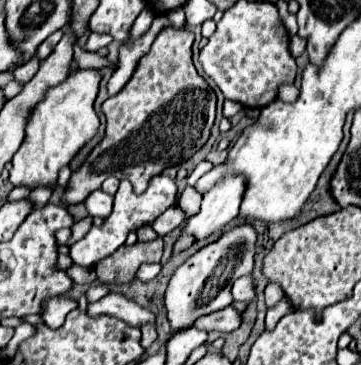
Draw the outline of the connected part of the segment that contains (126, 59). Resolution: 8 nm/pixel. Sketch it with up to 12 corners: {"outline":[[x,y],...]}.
{"outline":[[168,16],[154,18],[142,38],[120,48],[118,68],[108,80],[108,94],[118,94],[132,78],[140,56],[150,50]]}

